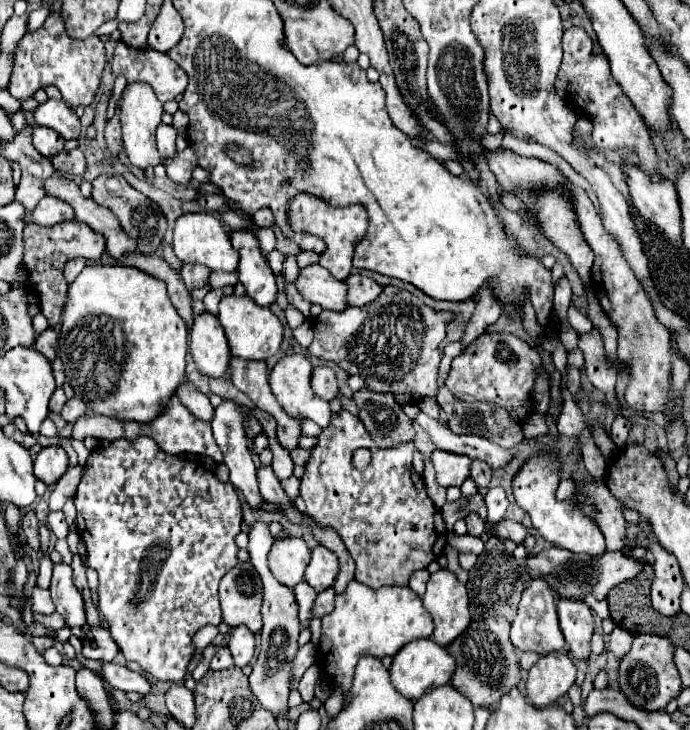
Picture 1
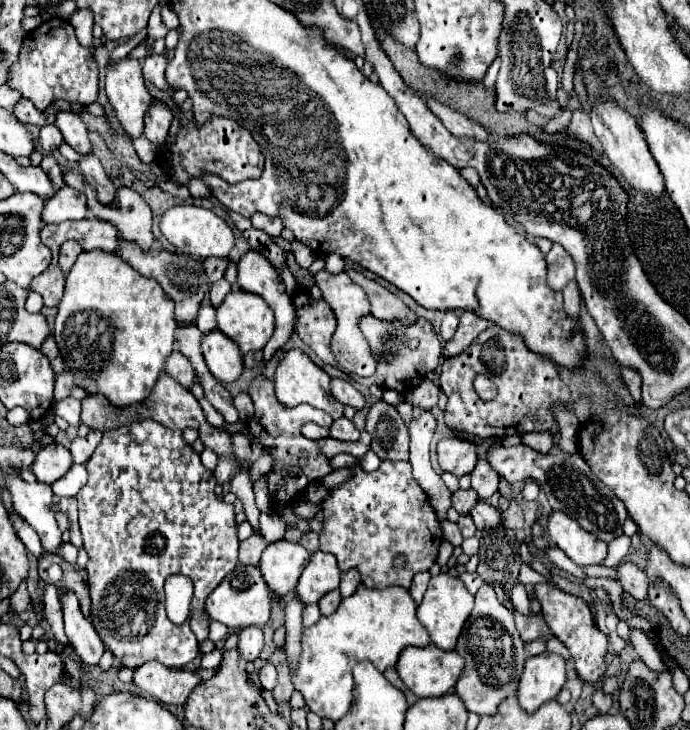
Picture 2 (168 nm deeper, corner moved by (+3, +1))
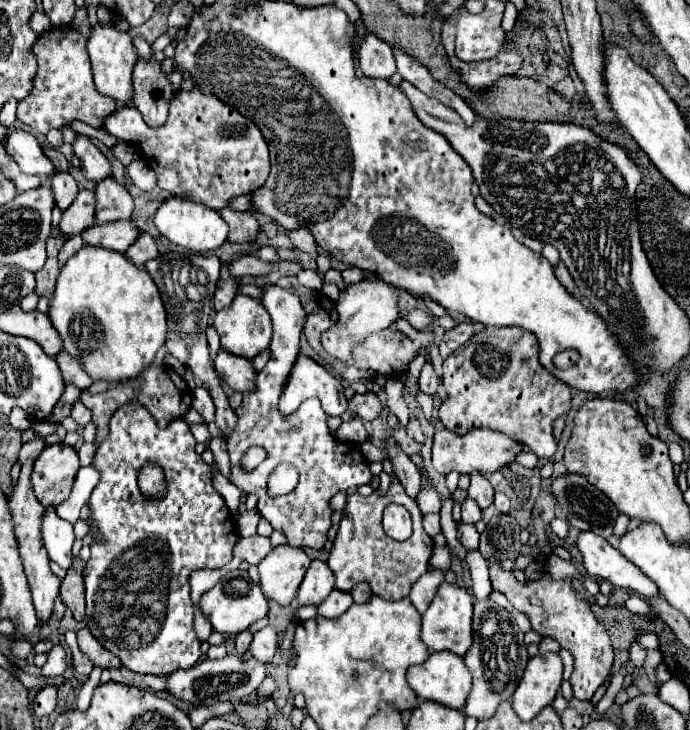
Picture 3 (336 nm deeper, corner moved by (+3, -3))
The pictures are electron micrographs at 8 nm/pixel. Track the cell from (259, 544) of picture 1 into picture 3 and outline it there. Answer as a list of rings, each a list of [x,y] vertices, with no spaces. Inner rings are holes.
[[[195,388],[193,390],[193,404],[191,404],[205,422],[213,422],[215,420],[215,408],[213,408],[213,400],[209,396],[209,392],[205,388]]]

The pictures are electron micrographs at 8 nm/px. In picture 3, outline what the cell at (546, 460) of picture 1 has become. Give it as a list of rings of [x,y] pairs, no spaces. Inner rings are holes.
[[[581,532],[575,540],[575,546],[589,576],[597,580],[609,578],[613,586],[629,588],[643,598],[651,598],[657,594],[657,586],[603,536],[597,536],[593,532]]]

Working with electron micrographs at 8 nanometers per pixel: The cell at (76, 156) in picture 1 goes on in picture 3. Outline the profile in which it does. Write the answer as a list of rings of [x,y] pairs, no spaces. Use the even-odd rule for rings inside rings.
[[[103,178],[95,184],[95,224],[127,220],[133,212],[133,200],[129,192],[113,178]]]

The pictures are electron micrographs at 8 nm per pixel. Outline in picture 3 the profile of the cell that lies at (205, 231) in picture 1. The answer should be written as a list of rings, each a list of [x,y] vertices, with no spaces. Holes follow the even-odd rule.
[[[171,196],[161,204],[161,208],[155,214],[155,226],[169,242],[179,244],[193,252],[213,252],[227,242],[229,234],[229,226],[225,224],[225,220],[219,216],[217,210],[211,210],[199,202],[179,196]]]

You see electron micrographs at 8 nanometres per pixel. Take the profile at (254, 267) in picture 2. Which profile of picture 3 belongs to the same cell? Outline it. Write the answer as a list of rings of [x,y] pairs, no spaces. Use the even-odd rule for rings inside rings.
[[[275,284],[261,286],[263,296],[261,304],[267,308],[273,320],[273,340],[271,340],[271,358],[267,366],[255,374],[255,390],[243,394],[241,406],[235,410],[239,416],[239,424],[233,436],[227,442],[229,458],[231,458],[231,482],[243,492],[251,492],[259,498],[257,510],[263,518],[271,522],[271,526],[283,532],[291,546],[309,546],[323,548],[327,540],[327,530],[331,526],[331,508],[329,500],[333,494],[371,482],[371,472],[367,468],[367,460],[357,444],[339,444],[331,438],[327,420],[329,416],[321,406],[301,406],[291,416],[281,416],[277,410],[279,392],[287,382],[287,372],[291,372],[291,364],[299,354],[299,340],[305,326],[305,310],[299,298],[283,290]],[[251,446],[261,446],[267,450],[267,460],[253,470],[245,470],[241,466],[243,456]],[[279,464],[293,464],[299,470],[299,484],[295,490],[283,496],[269,496],[267,478]]]

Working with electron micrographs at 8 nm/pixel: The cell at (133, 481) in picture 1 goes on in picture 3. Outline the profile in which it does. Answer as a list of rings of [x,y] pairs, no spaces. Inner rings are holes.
[[[123,404],[109,426],[109,438],[99,444],[91,464],[101,474],[101,480],[89,498],[89,520],[97,524],[101,540],[91,544],[91,558],[85,564],[87,628],[97,642],[119,656],[121,664],[131,672],[155,676],[171,674],[179,668],[195,666],[201,656],[201,642],[193,632],[187,578],[195,570],[217,570],[233,560],[235,528],[231,526],[229,508],[223,496],[213,486],[211,466],[195,452],[197,442],[185,420],[173,420],[167,428],[159,428],[141,404]],[[145,464],[163,468],[165,494],[161,498],[145,498],[139,488],[137,476]]]

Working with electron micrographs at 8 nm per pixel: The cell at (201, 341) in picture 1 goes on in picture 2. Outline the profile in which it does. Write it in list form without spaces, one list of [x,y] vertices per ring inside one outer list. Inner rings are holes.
[[[213,330],[203,336],[201,350],[211,374],[219,382],[235,382],[243,372],[243,354],[237,344],[223,336],[223,332]]]

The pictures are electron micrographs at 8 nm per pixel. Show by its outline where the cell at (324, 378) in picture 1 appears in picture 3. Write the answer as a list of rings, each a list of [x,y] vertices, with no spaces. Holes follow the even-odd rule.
[[[373,392],[353,394],[353,398],[349,398],[349,412],[361,420],[373,420],[381,412],[381,402]]]

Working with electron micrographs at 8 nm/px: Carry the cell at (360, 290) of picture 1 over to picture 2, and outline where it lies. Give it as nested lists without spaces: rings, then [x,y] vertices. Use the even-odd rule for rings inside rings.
[[[347,270],[349,278],[359,284],[365,294],[369,296],[371,302],[371,310],[375,314],[375,318],[379,320],[397,320],[401,324],[415,324],[415,320],[419,318],[413,310],[409,310],[395,294],[391,294],[387,288],[383,288],[381,284],[377,284],[375,280],[369,280],[367,276],[363,276],[357,270]]]

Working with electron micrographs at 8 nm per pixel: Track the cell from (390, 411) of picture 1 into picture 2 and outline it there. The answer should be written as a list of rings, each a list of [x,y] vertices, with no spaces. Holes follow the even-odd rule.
[[[373,404],[365,430],[373,436],[371,450],[381,460],[409,460],[409,430],[391,404]]]

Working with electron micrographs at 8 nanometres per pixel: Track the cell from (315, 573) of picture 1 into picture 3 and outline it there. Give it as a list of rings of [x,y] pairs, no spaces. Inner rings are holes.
[[[313,560],[297,592],[297,608],[301,606],[319,606],[335,588],[335,574],[327,562]]]

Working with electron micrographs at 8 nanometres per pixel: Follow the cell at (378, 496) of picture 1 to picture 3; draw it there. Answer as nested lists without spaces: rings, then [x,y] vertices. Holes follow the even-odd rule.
[[[393,476],[389,490],[385,494],[381,494],[377,488],[371,496],[351,494],[347,498],[347,506],[343,510],[339,532],[335,536],[327,564],[335,572],[337,578],[335,588],[343,592],[349,592],[359,582],[367,582],[373,594],[385,600],[401,600],[409,594],[411,584],[415,584],[415,580],[427,572],[431,554],[433,554],[433,538],[423,530],[423,514],[419,510],[419,504],[415,498],[407,496],[399,478]],[[391,502],[405,506],[413,518],[413,534],[405,542],[397,542],[383,532],[381,524],[383,510]]]

